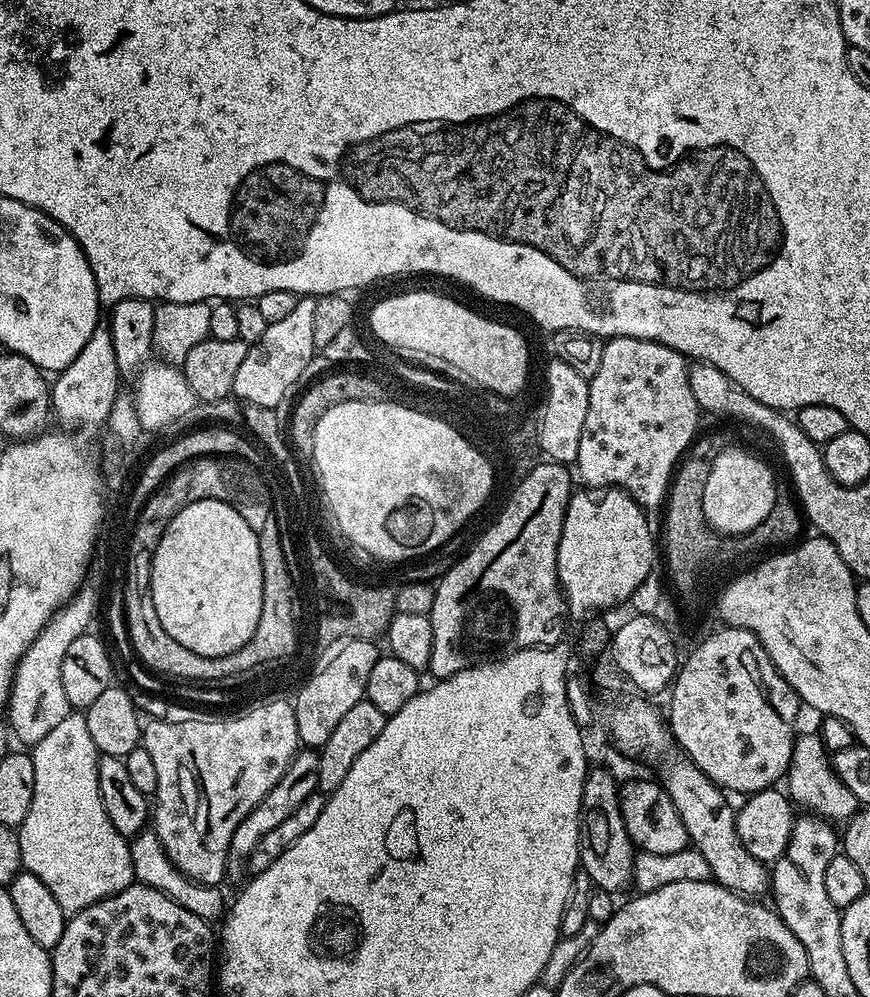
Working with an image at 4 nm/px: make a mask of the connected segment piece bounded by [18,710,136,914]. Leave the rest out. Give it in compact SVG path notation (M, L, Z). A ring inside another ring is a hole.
M72 710L46 738L35 744L30 755L34 762L34 799L30 801L30 814L26 814L18 829L23 871L39 878L66 914L81 912L94 902L126 890L136 880L132 850L129 841L106 818L102 790L98 790L101 753L94 746L94 738L90 738L84 712Z

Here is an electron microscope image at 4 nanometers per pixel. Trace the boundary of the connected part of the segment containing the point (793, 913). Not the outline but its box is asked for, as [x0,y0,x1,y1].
[770,814,846,970]

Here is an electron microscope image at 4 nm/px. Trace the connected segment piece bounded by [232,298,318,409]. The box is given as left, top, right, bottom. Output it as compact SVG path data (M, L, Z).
M297 299L294 311L287 318L268 324L265 334L248 345L248 353L238 375L234 378L232 396L245 400L245 405L264 406L276 409L279 402L289 399L292 387L300 380L300 375L308 368L312 355L317 355L314 346L314 299Z

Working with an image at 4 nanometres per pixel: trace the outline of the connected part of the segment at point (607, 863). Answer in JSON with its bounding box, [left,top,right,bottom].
[580,767,638,894]

